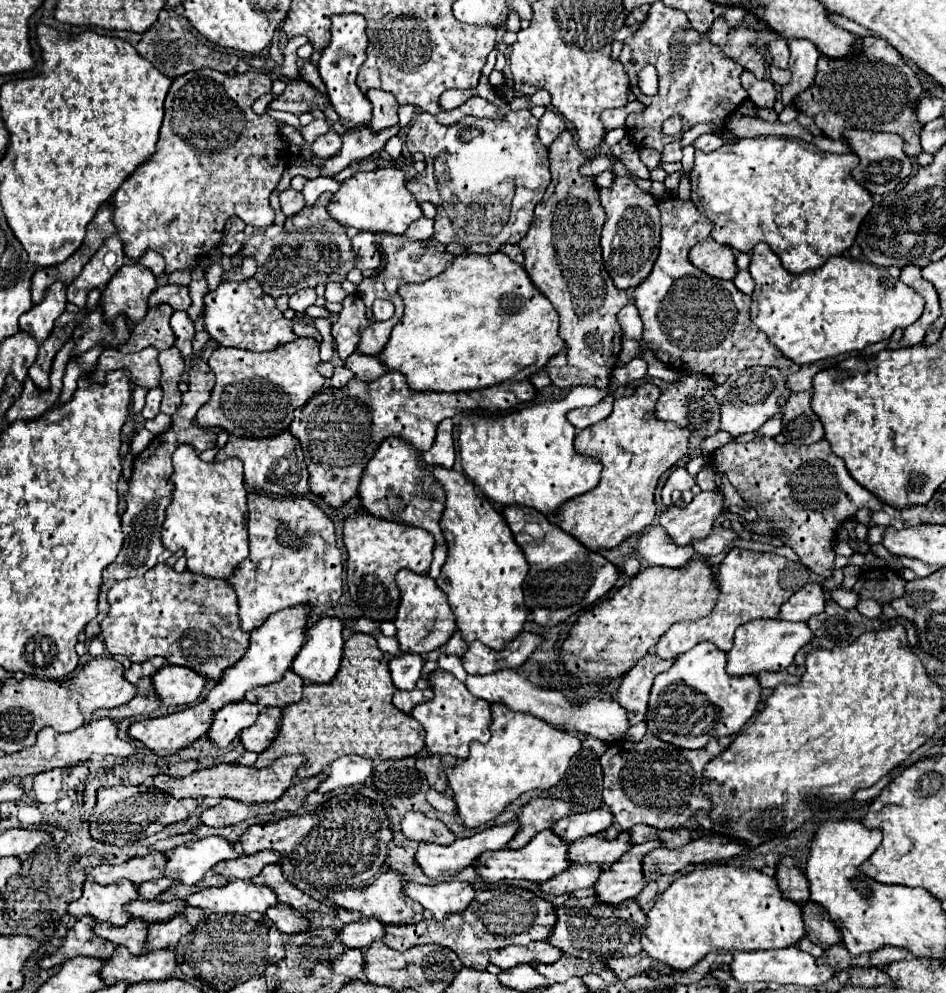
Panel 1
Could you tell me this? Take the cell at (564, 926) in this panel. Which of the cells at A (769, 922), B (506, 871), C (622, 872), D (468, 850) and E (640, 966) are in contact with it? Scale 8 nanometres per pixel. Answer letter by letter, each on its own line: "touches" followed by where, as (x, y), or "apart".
A: touches (643, 933)
B: apart
C: touches (611, 904)
D: apart
E: touches (623, 956)

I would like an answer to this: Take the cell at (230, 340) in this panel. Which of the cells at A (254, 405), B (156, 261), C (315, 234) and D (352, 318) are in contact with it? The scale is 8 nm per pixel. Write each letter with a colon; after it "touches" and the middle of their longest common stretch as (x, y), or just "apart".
A: touches (256, 350)
B: apart
C: touches (263, 289)
D: apart

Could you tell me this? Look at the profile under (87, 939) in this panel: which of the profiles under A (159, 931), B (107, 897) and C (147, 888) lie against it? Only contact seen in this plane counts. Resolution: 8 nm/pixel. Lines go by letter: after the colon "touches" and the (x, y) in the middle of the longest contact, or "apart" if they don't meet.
A: apart
B: touches (88, 915)
C: apart

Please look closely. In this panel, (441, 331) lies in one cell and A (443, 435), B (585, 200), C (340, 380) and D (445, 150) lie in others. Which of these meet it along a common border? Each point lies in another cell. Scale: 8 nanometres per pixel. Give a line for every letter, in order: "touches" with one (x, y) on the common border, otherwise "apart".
A: apart
B: touches (553, 308)
C: apart
D: touches (481, 254)

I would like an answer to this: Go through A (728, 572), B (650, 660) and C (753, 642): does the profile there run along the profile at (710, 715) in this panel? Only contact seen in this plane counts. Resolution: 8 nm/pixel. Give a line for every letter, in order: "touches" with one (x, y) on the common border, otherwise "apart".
A: touches (699, 643)
B: touches (652, 686)
C: touches (735, 675)

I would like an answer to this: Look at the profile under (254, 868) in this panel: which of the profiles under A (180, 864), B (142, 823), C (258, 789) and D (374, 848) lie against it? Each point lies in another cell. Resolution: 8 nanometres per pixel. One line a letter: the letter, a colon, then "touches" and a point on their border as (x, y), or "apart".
A: touches (225, 860)
B: apart
C: apart
D: touches (264, 850)

